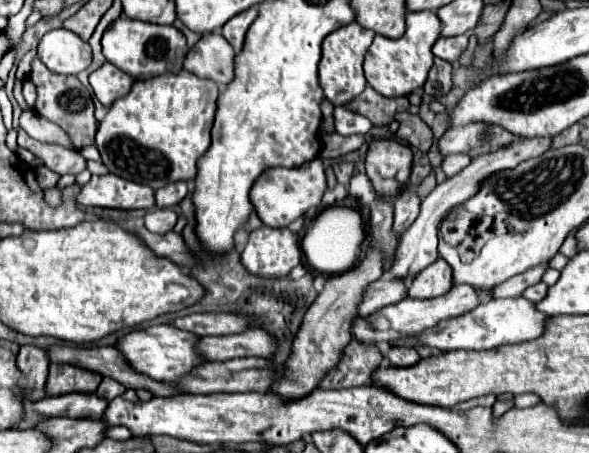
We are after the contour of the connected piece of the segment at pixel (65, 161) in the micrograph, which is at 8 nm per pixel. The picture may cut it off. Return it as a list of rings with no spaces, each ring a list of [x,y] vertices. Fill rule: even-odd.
[[[22,127],[18,129],[18,145],[32,151],[36,157],[44,161],[48,169],[56,171],[58,175],[64,175],[64,173],[78,175],[86,169],[86,159],[78,151],[72,151],[68,147],[57,144],[38,143]]]

